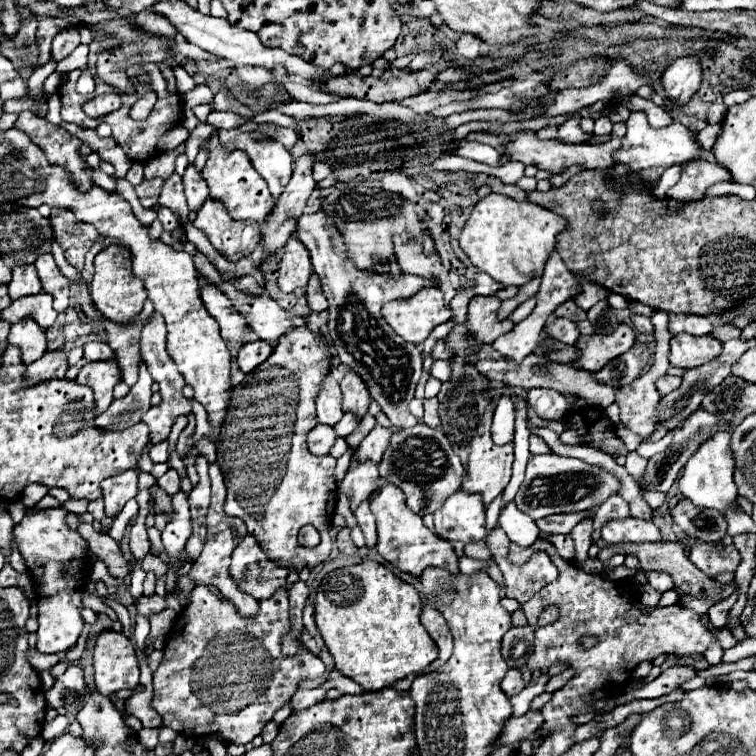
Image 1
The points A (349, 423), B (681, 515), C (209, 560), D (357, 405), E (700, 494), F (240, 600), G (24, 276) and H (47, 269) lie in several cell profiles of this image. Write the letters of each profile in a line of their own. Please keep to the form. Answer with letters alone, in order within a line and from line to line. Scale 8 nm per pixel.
A
B
C F
D
E
G
H

